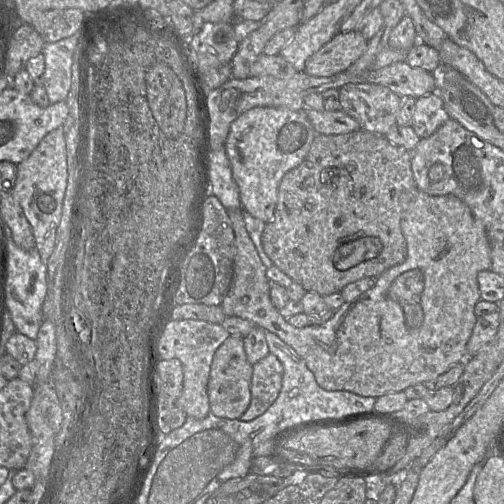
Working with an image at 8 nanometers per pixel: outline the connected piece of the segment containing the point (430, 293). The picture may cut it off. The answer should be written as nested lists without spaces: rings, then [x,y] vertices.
[[[418,191],[417,195],[408,205],[401,218],[401,230],[407,244],[407,255],[405,260],[401,264],[397,264],[389,268],[376,277],[375,284],[357,298],[350,302],[344,302],[341,307],[333,313],[332,317],[328,321],[320,325],[310,325],[302,328],[290,325],[279,313],[279,310],[274,307],[270,300],[269,281],[266,277],[267,269],[261,262],[257,250],[246,230],[245,223],[243,221],[243,208],[227,210],[227,212],[235,234],[236,253],[234,258],[232,282],[228,292],[220,304],[220,307],[227,317],[240,317],[253,322],[255,326],[262,327],[266,331],[276,334],[283,342],[289,345],[302,360],[304,360],[306,366],[314,374],[316,382],[322,389],[326,391],[347,391],[362,397],[378,398],[385,394],[404,391],[409,386],[432,380],[446,372],[454,364],[464,362],[466,358],[466,344],[477,320],[474,313],[474,307],[481,299],[477,282],[477,274],[483,270],[490,270],[491,251],[483,224],[480,220],[473,216],[469,207],[458,197],[454,195],[431,196]]]

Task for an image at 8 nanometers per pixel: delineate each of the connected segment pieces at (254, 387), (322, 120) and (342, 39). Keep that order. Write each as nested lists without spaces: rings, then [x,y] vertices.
[[[271,353],[255,363],[250,387],[251,402],[238,420],[249,422],[265,413],[280,393],[283,375],[283,364]]]
[[[304,106],[302,111],[310,120],[317,134],[338,135],[360,129],[360,124],[341,109],[336,111],[314,110]]]
[[[355,30],[338,32],[306,60],[304,71],[316,77],[346,71],[364,53],[367,43]]]

